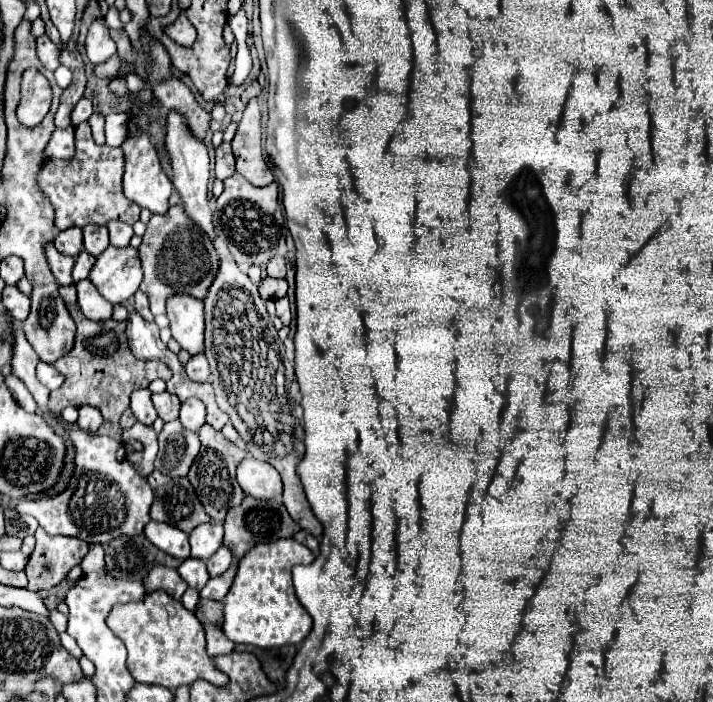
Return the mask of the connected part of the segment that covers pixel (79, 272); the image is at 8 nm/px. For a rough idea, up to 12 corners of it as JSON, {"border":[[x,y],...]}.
{"border":[[81,251],[75,259],[73,281],[85,279],[95,257]]}

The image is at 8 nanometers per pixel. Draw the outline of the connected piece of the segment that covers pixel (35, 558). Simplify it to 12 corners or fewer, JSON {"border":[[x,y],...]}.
{"border":[[35,531],[29,591],[59,585],[89,545]]}

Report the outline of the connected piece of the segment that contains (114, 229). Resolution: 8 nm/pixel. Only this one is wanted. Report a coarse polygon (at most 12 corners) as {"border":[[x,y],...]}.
{"border":[[107,221],[111,245],[129,245],[131,225],[123,221]]}

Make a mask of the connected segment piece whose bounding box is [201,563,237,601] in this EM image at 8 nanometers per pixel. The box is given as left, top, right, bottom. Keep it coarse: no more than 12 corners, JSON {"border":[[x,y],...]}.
{"border":[[233,563],[223,575],[213,577],[201,591],[203,599],[223,601],[237,565]]}

